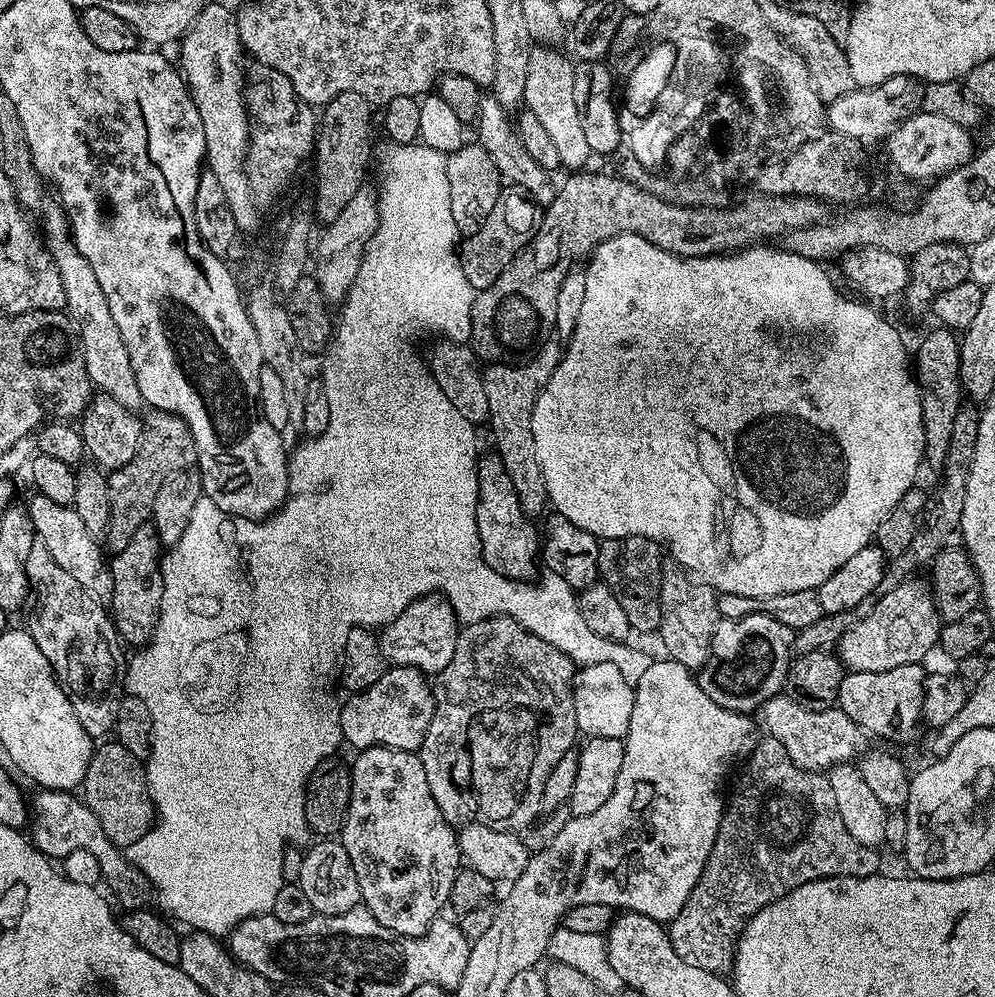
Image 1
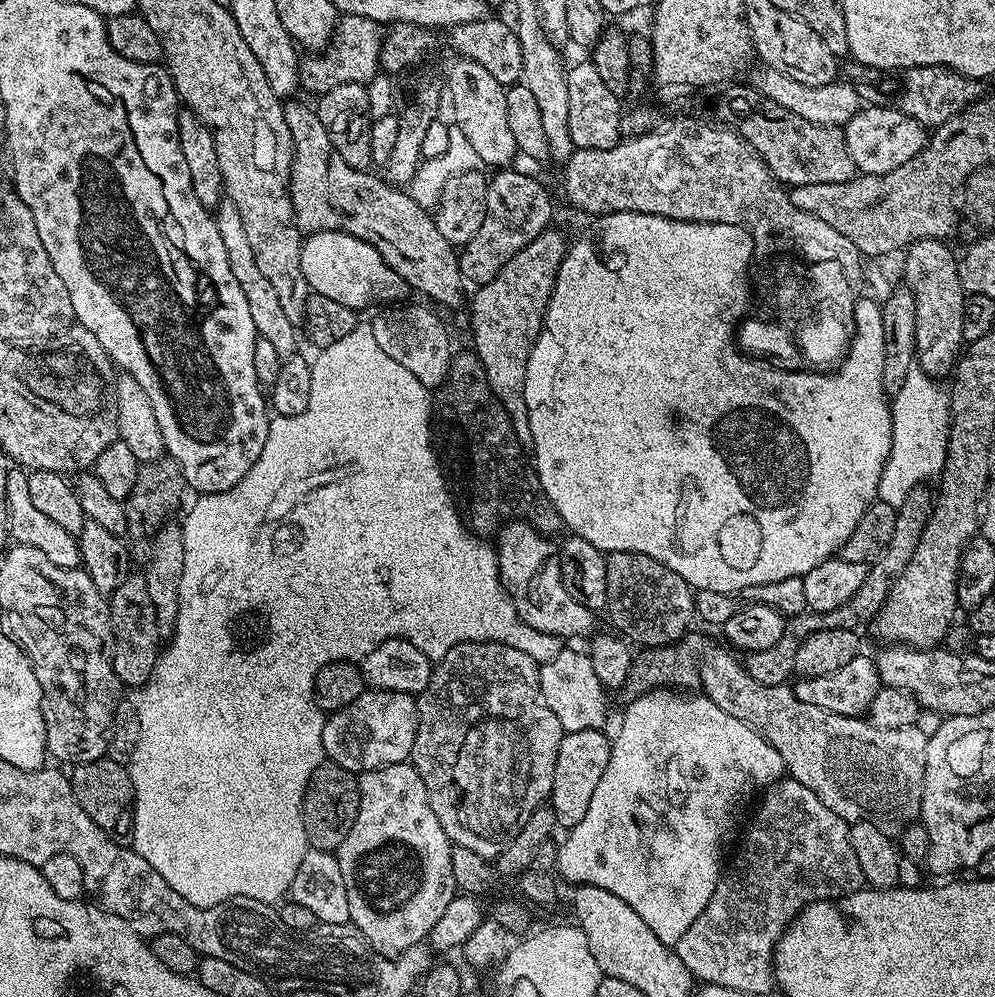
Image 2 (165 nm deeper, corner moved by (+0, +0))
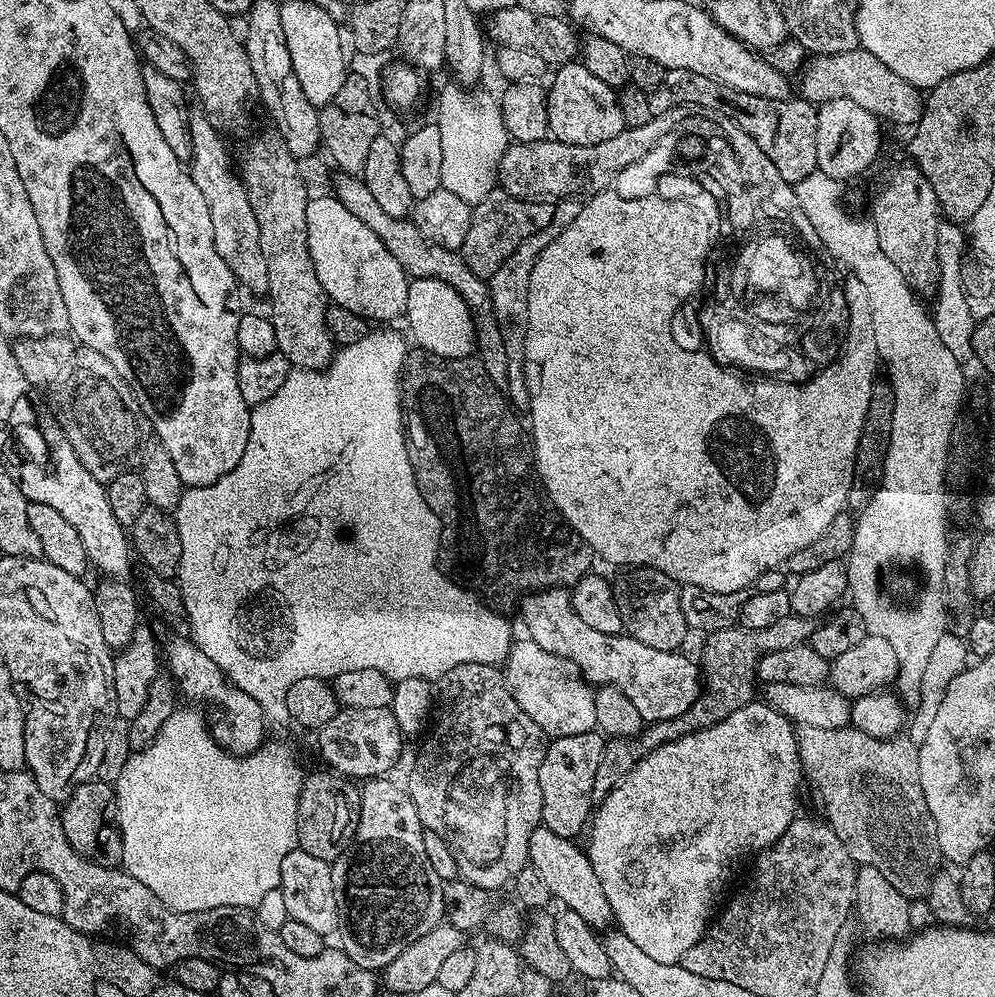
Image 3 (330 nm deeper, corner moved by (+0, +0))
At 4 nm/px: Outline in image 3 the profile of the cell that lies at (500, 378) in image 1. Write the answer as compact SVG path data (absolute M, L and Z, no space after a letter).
M560 198L552 204L552 217L548 225L542 230L538 230L488 280L490 290L490 302L494 306L494 314L498 318L498 327L502 330L502 338L506 342L506 358L508 359L508 382L506 385L506 395L516 410L527 409L528 406L528 383L524 377L524 339L528 329L528 287L530 286L530 270L534 270L536 256L554 238L565 235L566 230L571 229L572 223L579 221L582 216L582 204L576 198Z

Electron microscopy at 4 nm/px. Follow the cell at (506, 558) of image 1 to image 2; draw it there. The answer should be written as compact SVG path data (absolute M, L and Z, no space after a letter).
M523 520L505 523L494 540L500 583L508 591L512 605L516 607L520 620L526 622L526 626L534 626L542 634L561 638L591 637L597 631L597 613L570 598L570 590L566 590L562 582L560 557L554 554L554 544L552 548L548 540L551 539L545 533Z

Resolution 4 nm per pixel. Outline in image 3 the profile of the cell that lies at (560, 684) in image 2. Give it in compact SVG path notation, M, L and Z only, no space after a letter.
M521 638L513 643L502 671L514 702L518 702L518 706L522 706L522 710L526 710L526 714L530 714L530 718L534 718L549 737L586 734L596 728L596 694L593 685L584 679L574 662L558 654L550 654L550 650L542 650L538 642Z

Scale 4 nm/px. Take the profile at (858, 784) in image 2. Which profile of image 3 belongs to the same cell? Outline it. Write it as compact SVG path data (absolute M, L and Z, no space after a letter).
M799 726L795 733L803 775L807 783L809 780L816 787L826 823L832 827L834 834L838 834L838 838L842 838L842 846L850 850L850 858L857 865L865 864L882 870L882 874L886 874L887 880L903 896L923 897L932 877L941 867L942 857L934 818L930 814L930 806L926 806L926 794L922 794L922 774L918 770L919 747L904 734L881 738L866 734L855 726L834 730Z

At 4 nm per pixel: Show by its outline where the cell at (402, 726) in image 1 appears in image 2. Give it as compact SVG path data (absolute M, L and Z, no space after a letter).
M374 688L366 690L350 706L331 713L324 721L322 730L322 746L325 757L331 763L342 766L354 773L369 772L382 766L391 764L403 764L411 757L414 738L418 734L418 706L417 697L410 692L395 692L394 690L382 690Z

